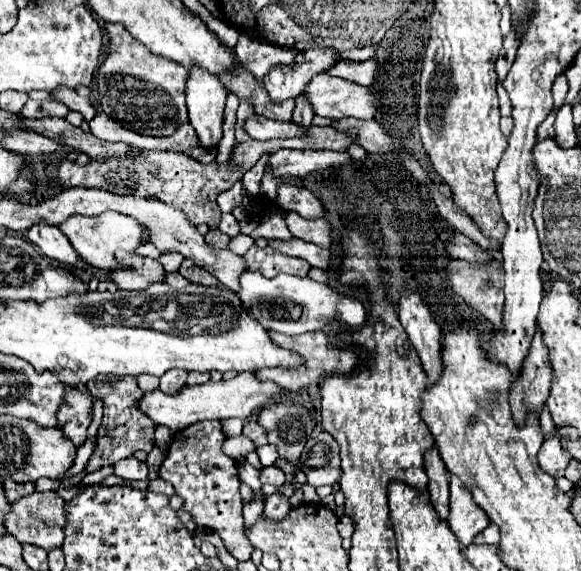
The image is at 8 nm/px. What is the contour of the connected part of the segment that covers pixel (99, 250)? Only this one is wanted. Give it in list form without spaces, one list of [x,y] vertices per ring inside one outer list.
[[[105,212],[101,216],[89,218],[89,216],[81,216],[81,214],[71,214],[61,226],[59,230],[67,236],[67,240],[71,242],[71,246],[75,248],[75,252],[93,268],[101,268],[101,270],[113,270],[117,268],[117,260],[115,260],[115,250],[129,250],[133,252],[139,244],[141,238],[147,240],[147,230],[135,222],[135,218],[117,214],[117,212]]]

